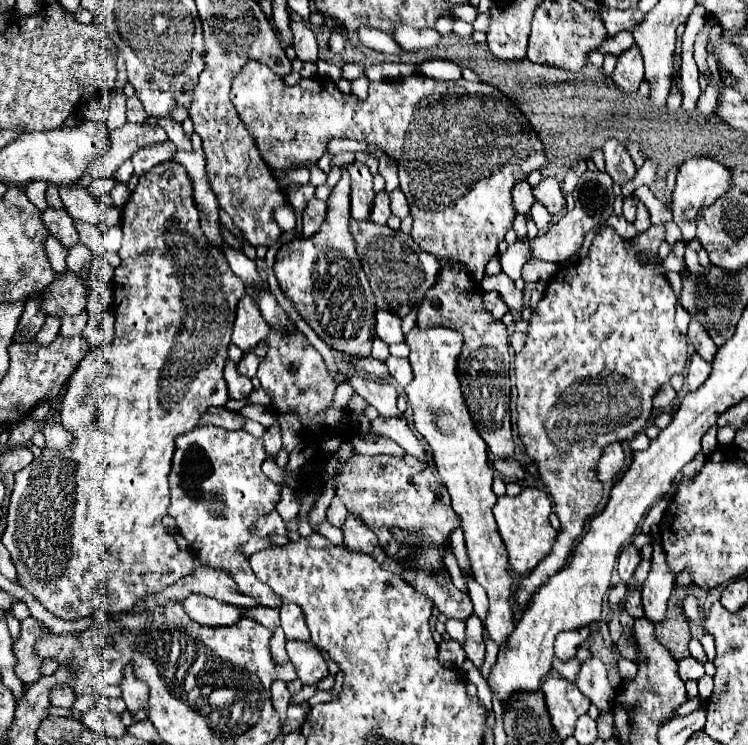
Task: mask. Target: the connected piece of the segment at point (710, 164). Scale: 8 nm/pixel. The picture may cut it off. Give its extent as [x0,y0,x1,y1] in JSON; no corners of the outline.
[672,159,732,241]

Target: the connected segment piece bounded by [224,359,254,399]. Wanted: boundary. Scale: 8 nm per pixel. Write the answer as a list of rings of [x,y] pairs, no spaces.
[[[230,359],[226,361],[226,367],[224,367],[224,379],[228,383],[228,395],[232,399],[246,399],[248,393],[254,389],[252,383],[250,383],[250,379],[244,377],[244,375],[240,375],[236,371],[236,363],[230,361]]]

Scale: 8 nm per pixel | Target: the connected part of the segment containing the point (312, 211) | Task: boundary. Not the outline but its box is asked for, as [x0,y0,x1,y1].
[302,199,328,237]

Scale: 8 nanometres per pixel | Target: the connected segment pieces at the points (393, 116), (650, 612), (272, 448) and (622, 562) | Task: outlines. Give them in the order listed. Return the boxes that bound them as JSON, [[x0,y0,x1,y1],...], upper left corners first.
[[230,61,548,283],[642,543,674,621],[262,423,282,457],[618,543,640,583]]

